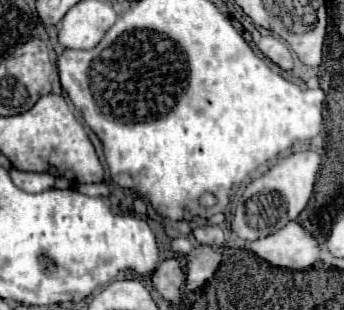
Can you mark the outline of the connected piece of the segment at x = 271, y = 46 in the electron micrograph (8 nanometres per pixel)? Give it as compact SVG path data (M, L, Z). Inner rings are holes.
M264 35L264 37L258 41L258 49L260 49L272 63L276 63L280 69L284 69L284 71L290 71L290 69L292 69L292 55L290 55L288 47L286 47L280 39L276 39L276 37L272 37L272 35Z

